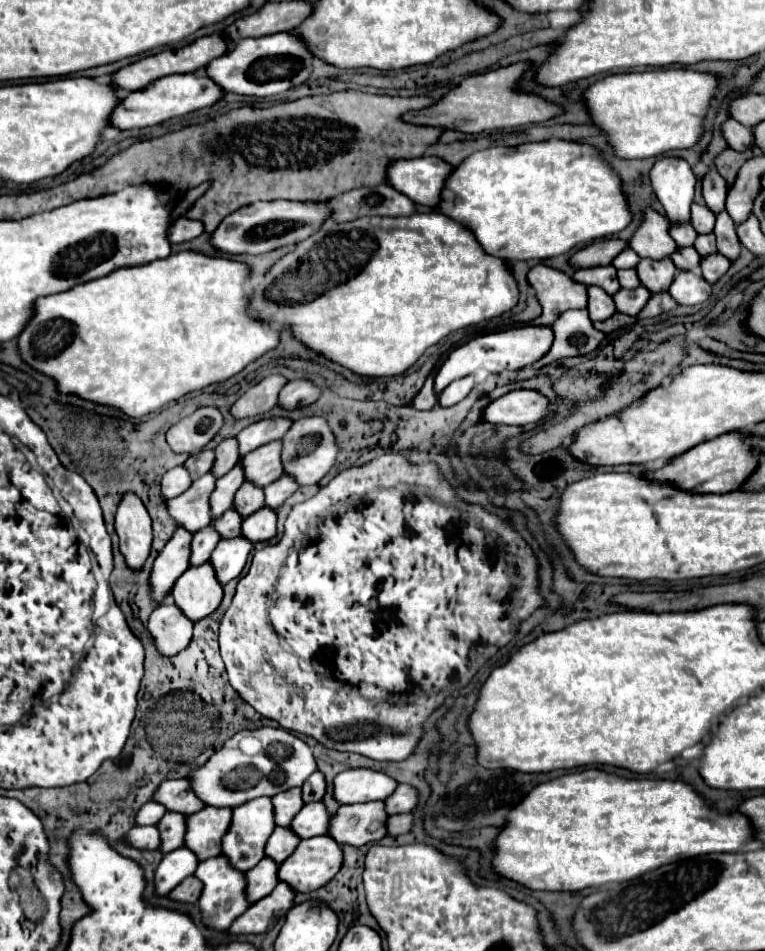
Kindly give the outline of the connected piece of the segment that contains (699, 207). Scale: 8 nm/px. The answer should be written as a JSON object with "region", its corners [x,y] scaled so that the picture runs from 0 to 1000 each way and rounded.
{"region":[[[905,215],[905,229],[902,236],[912,246],[928,246],[933,242],[933,225],[920,215]]]}

